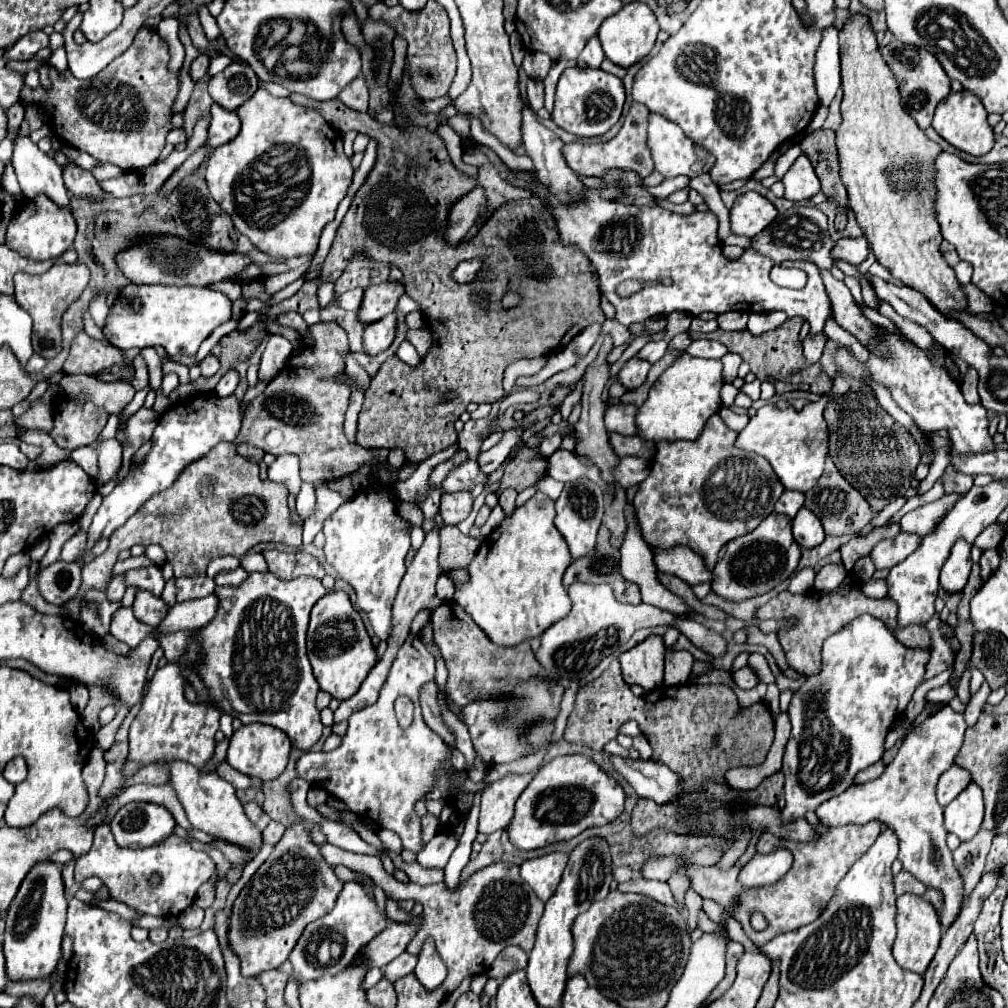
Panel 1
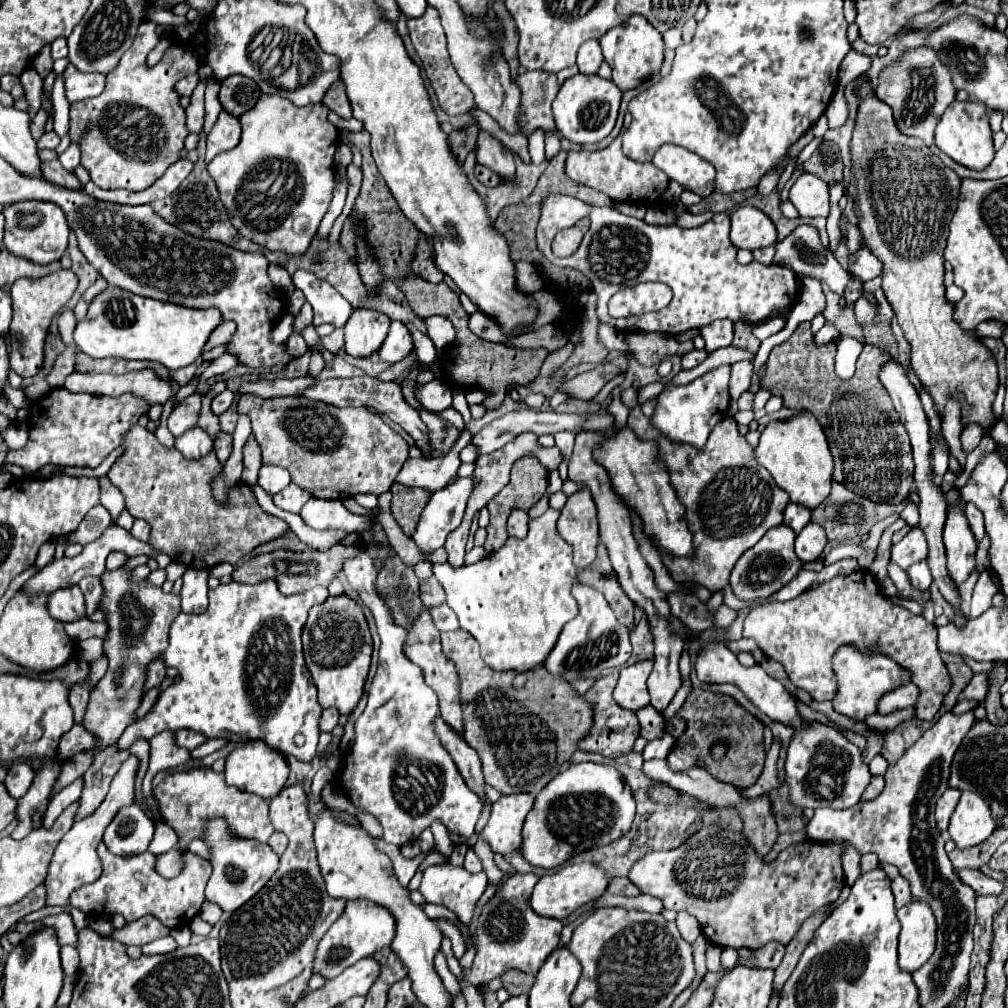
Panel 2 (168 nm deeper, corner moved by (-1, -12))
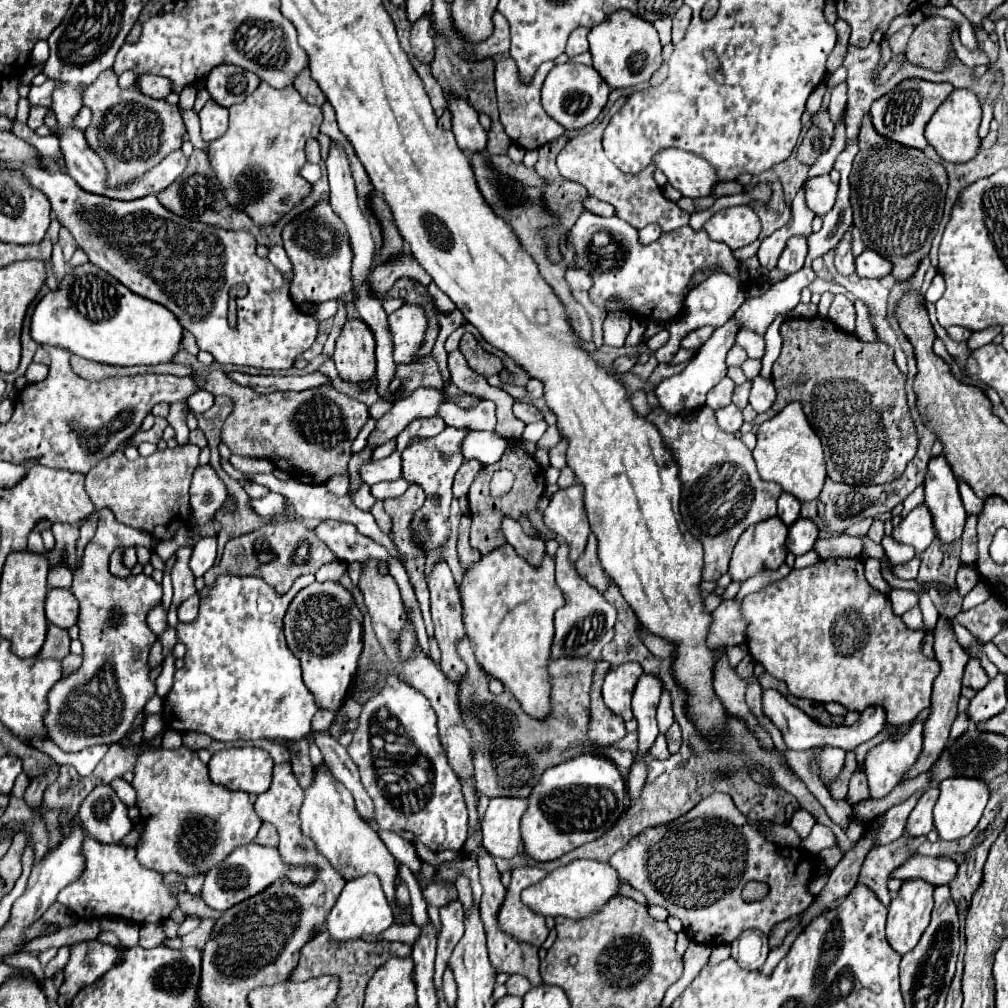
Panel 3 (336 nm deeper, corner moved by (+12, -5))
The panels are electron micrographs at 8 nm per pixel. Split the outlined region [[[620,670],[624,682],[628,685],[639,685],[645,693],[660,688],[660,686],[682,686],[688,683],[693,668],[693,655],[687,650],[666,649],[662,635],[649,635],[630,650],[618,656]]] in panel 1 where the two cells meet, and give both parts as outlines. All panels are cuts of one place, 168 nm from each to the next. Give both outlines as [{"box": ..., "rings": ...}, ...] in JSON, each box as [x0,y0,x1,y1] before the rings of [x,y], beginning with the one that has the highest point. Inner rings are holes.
[{"box":[618,635,666,693],"rings":[[[649,635],[630,650],[622,652],[618,660],[624,682],[641,686],[645,693],[663,686],[666,650],[662,635]]]},{"box":[663,649,693,686],"rings":[[[667,649],[664,654],[663,684],[665,686],[682,686],[688,683],[693,668],[693,655],[687,650]]]}]

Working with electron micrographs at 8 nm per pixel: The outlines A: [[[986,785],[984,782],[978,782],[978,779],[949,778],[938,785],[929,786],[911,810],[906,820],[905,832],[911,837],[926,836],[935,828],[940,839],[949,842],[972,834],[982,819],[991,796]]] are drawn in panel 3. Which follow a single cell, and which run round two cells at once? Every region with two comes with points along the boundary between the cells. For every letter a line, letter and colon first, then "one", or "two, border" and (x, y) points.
A: two, border (937, 785), (939, 793), (932, 809), (934, 827)

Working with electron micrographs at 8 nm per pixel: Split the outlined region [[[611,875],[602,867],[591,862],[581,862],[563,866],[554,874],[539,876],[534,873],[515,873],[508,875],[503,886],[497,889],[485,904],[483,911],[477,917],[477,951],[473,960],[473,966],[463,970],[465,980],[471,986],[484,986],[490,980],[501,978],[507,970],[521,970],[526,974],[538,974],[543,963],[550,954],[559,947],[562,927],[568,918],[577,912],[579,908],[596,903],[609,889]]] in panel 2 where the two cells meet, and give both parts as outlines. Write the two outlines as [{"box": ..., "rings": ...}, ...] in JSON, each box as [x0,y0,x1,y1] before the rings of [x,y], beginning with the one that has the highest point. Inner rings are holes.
[{"box":[530,862,611,922],"rings":[[[581,862],[563,866],[554,874],[541,876],[530,897],[532,910],[542,917],[566,922],[579,908],[596,903],[609,889],[611,875],[602,867],[591,862]]]},{"box":[463,873,564,986],"rings":[[[534,873],[508,875],[477,917],[477,951],[473,966],[463,970],[471,986],[484,986],[490,980],[501,978],[507,970],[521,970],[538,974],[550,954],[559,947],[564,922],[536,914],[530,905],[532,891],[541,876]]]}]

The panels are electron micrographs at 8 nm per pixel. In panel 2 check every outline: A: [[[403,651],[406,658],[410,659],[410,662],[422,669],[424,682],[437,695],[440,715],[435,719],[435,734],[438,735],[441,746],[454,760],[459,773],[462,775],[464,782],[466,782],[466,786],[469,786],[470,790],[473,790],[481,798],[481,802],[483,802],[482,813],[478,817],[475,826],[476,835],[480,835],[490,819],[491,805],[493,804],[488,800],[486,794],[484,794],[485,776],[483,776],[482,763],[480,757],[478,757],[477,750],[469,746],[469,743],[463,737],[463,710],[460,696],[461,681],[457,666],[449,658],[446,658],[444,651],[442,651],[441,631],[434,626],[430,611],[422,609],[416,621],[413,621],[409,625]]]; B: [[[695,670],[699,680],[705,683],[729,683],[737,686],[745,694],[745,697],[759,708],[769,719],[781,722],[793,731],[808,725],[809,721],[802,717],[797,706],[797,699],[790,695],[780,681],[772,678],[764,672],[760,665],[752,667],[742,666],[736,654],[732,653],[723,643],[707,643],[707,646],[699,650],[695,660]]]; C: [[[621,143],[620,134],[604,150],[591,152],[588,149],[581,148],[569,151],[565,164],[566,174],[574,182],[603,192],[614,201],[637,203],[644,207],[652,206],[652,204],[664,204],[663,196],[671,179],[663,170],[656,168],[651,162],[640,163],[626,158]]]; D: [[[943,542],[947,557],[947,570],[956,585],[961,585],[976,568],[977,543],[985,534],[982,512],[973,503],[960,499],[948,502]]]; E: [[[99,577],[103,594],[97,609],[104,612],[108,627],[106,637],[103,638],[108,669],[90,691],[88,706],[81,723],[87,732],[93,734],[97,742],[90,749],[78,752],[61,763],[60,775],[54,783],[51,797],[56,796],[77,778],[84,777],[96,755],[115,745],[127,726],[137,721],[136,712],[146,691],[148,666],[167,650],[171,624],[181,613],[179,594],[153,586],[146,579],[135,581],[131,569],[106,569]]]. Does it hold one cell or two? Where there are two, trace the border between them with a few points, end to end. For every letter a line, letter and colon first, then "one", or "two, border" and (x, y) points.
A: two, border (439, 717), (451, 727), (462, 735)
B: one
C: one
D: two, border (966, 502), (963, 512), (977, 542)
E: one

